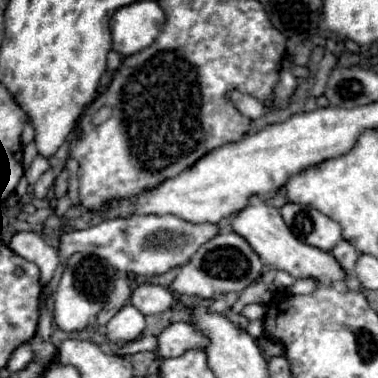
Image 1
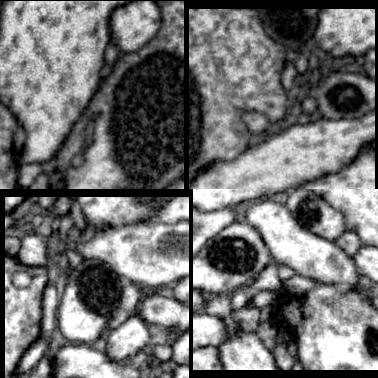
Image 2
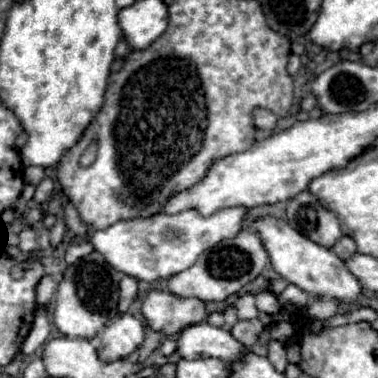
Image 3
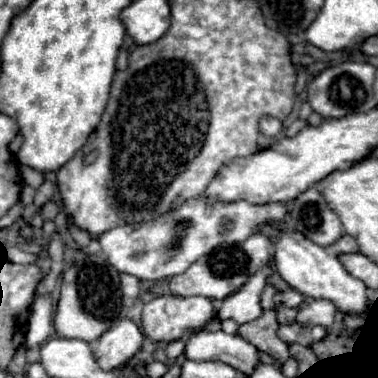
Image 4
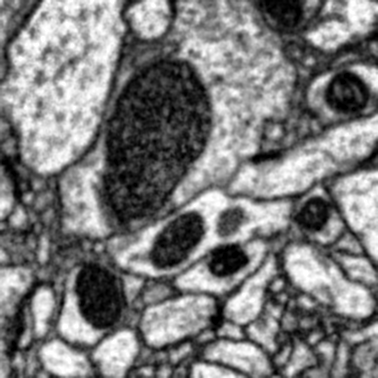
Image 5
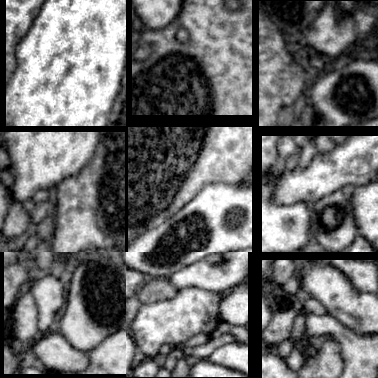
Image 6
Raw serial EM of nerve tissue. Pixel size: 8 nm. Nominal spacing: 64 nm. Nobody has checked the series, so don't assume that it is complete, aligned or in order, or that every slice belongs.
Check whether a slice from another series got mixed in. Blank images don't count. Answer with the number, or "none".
none

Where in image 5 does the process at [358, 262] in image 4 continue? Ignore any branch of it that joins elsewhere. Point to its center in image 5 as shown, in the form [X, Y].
[358, 268]

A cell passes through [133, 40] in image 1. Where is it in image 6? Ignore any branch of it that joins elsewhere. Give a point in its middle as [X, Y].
[158, 5]

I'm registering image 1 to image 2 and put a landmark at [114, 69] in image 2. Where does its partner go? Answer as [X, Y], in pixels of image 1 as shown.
[120, 69]

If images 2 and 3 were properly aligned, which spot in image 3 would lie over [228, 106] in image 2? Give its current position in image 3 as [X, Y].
[231, 97]

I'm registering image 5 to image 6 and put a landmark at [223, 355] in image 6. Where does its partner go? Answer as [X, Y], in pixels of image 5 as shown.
[227, 356]

